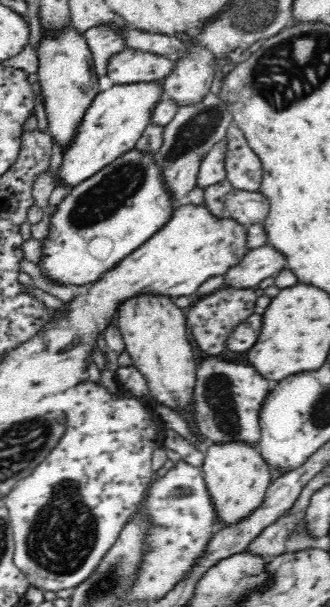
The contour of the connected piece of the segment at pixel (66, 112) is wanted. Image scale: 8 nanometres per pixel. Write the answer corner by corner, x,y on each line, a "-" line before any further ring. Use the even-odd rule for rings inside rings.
69,20
69,24
63,26
63,30
59,30
59,32
48,32
46,28
42,28
42,24
40,26
43,34
36,48
38,56
38,70
36,73
39,76
38,83
44,97
45,113
47,113
47,123
49,125
47,132
62,149
62,154
65,154
67,148
75,142
74,136
78,133
78,128
83,126
83,118
85,118
87,110
91,108
91,104
95,102
95,98
101,92
99,77
97,77
92,59
93,55
84,37
84,32
75,30
72,20

